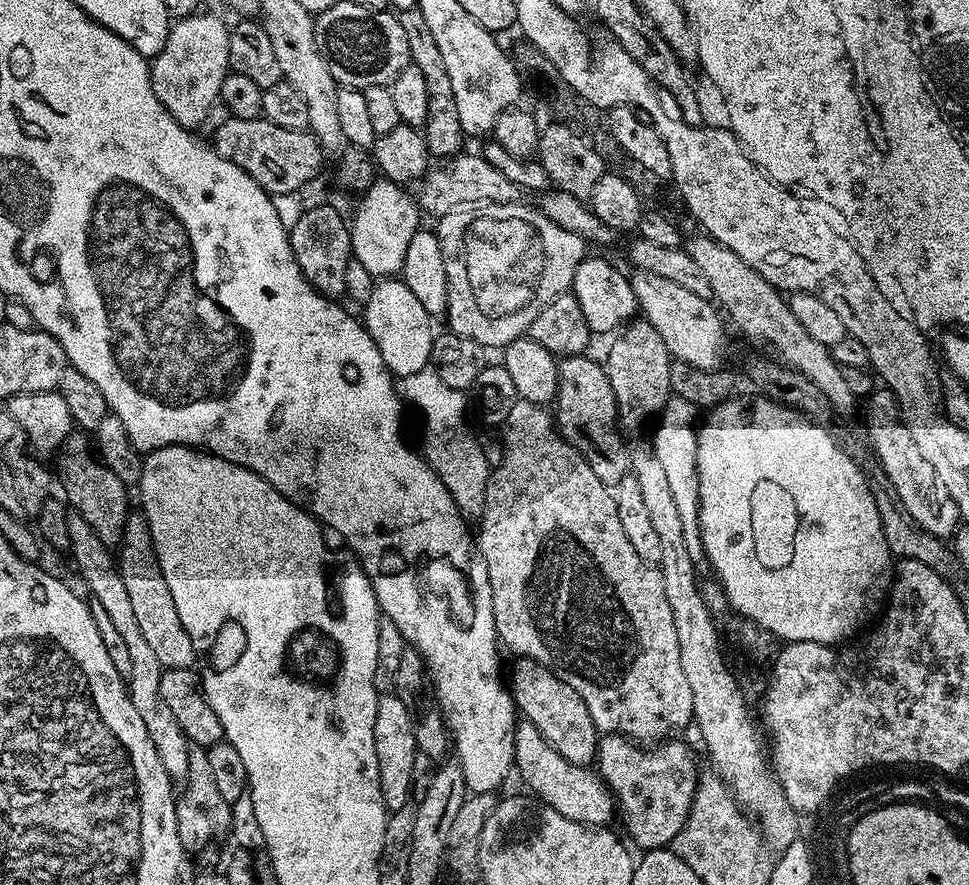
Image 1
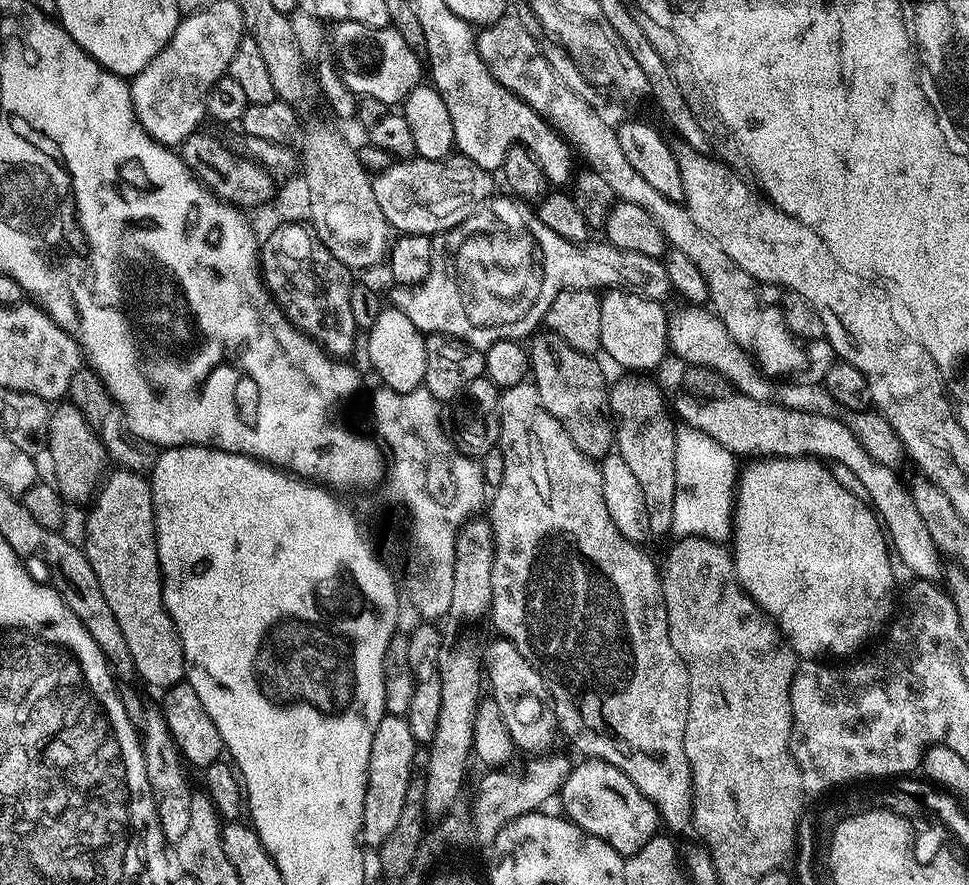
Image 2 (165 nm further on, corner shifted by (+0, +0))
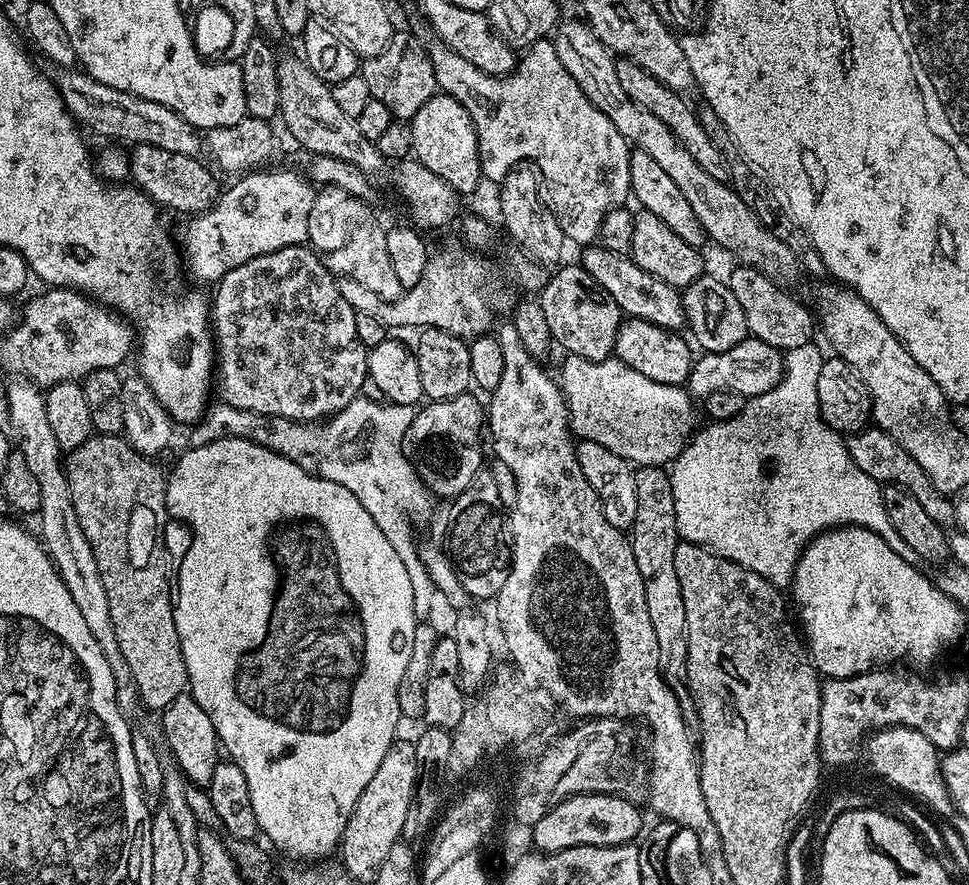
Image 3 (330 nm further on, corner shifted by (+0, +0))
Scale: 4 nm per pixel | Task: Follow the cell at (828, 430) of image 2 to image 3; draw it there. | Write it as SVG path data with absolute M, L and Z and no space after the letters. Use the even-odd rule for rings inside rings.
M568 356L560 368L558 383L568 406L571 431L580 440L593 440L614 450L633 466L668 466L693 435L693 397L681 385L663 384L638 374L618 359L590 362Z

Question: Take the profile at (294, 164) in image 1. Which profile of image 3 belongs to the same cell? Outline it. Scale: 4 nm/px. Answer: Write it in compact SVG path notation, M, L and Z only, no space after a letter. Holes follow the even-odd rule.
M149 144L135 145L131 152L131 183L150 197L152 203L161 209L173 208L176 212L199 214L207 212L216 203L222 188L221 185L216 185L216 180L212 177L213 169L207 163L204 165L203 159L186 154L174 154L170 150L162 150Z

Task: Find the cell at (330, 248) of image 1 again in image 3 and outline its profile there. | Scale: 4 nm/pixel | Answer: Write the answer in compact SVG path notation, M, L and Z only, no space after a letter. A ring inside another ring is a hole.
M295 244L250 258L226 273L215 288L210 316L214 321L218 396L220 392L223 403L267 416L320 422L350 406L352 399L365 391L369 349L354 330L357 312L342 296L337 277L311 247Z

